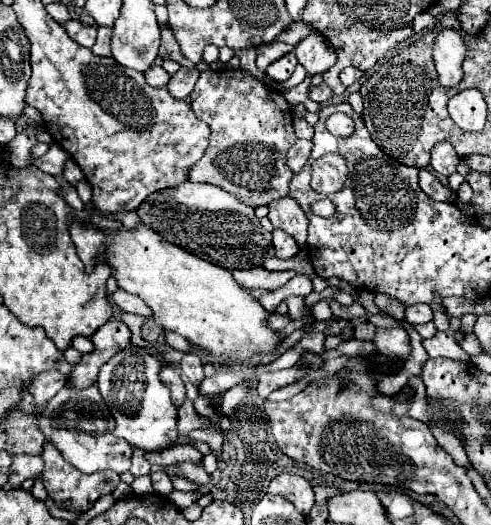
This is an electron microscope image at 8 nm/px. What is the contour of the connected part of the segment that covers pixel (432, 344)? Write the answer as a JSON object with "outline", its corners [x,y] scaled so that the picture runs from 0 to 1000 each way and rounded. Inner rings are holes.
{"outline":[[[906,594],[914,615],[919,615],[919,627],[910,634],[886,634],[878,646],[862,646],[862,661],[870,665],[870,672],[878,680],[908,680],[921,686],[955,688],[957,678],[927,653],[923,646],[923,634],[935,627],[935,608],[927,608]]]}

